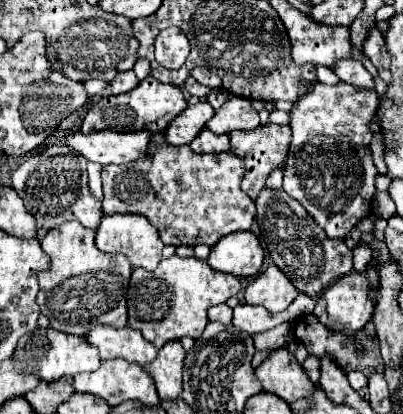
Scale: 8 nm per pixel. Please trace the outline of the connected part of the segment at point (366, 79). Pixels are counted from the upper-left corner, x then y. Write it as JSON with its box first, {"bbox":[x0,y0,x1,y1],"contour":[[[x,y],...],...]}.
{"bbox":[334,60,374,90],"contour":[[[342,60],[342,64],[338,64],[338,68],[334,68],[334,72],[342,82],[354,86],[356,90],[360,90],[360,88],[374,90],[374,78],[358,60]]]}

